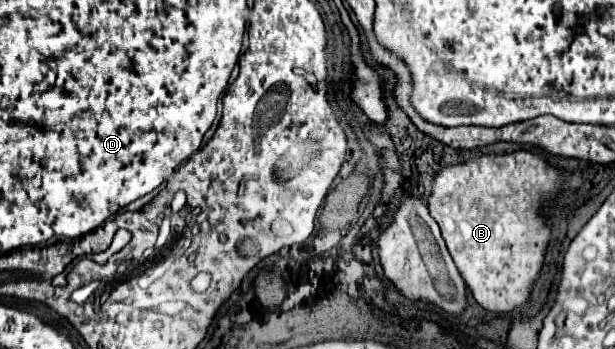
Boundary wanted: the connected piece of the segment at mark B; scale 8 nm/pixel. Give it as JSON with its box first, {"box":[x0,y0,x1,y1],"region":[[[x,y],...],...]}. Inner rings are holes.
{"box":[428,150,584,312],"region":[[[518,150],[512,154],[492,158],[482,156],[464,164],[446,166],[434,176],[432,190],[428,194],[430,216],[438,222],[442,238],[446,240],[460,276],[468,284],[474,300],[484,310],[512,312],[530,300],[534,280],[544,266],[545,251],[552,232],[552,221],[544,218],[541,212],[543,198],[549,198],[550,192],[560,188],[564,188],[567,194],[577,190],[584,182],[581,172],[572,173],[568,182],[560,182],[560,173],[558,168],[549,164],[544,155]]]}

